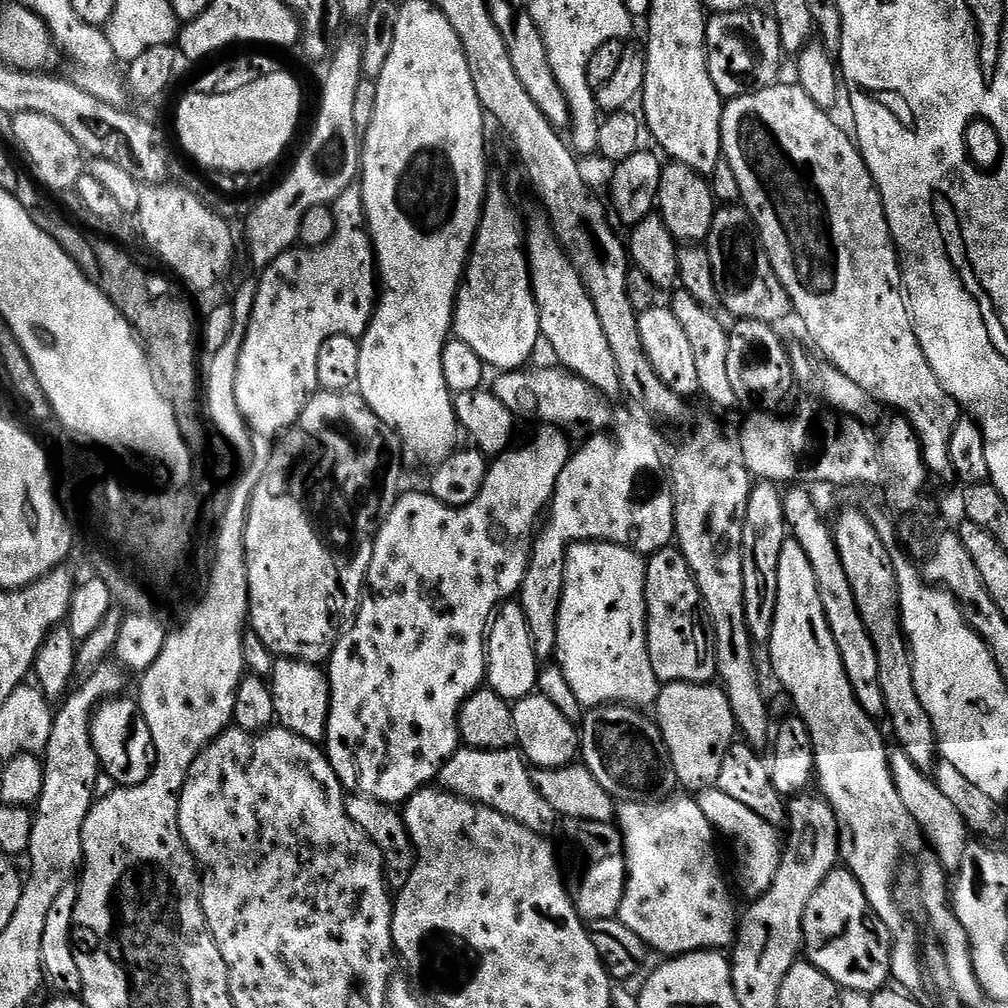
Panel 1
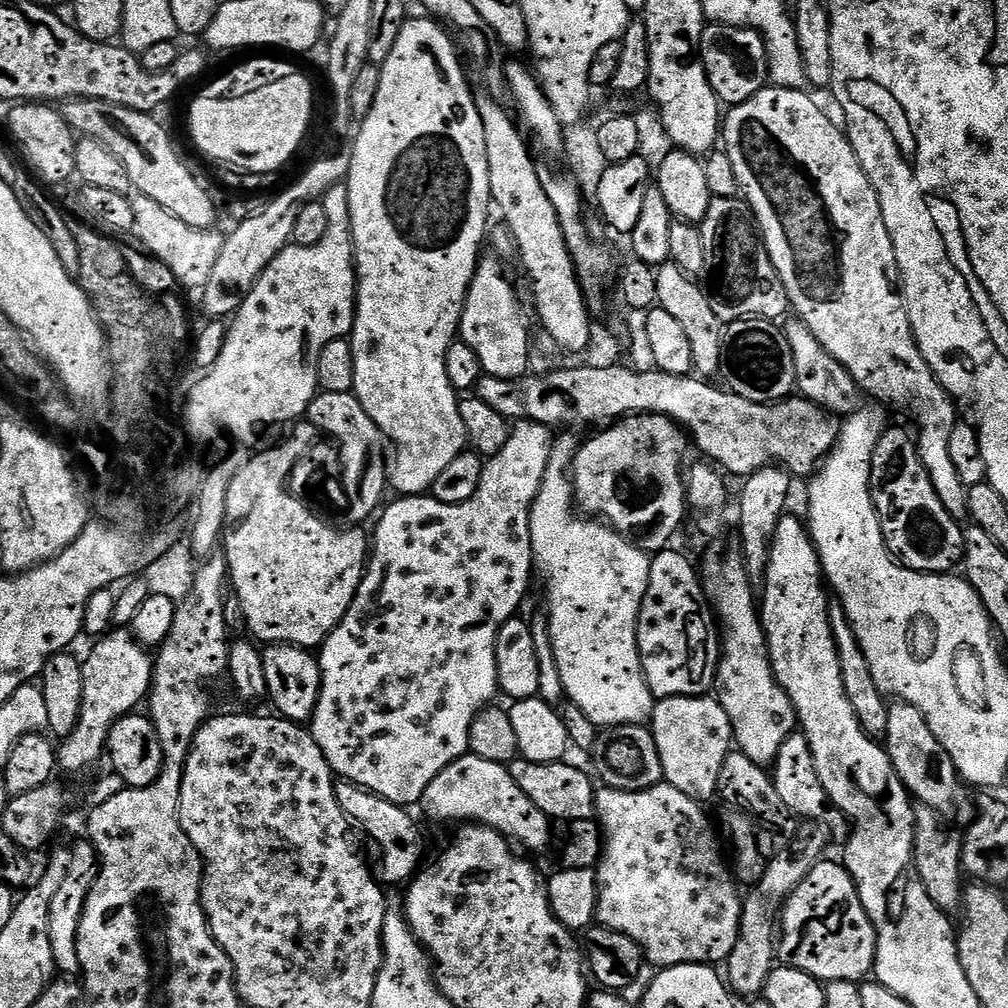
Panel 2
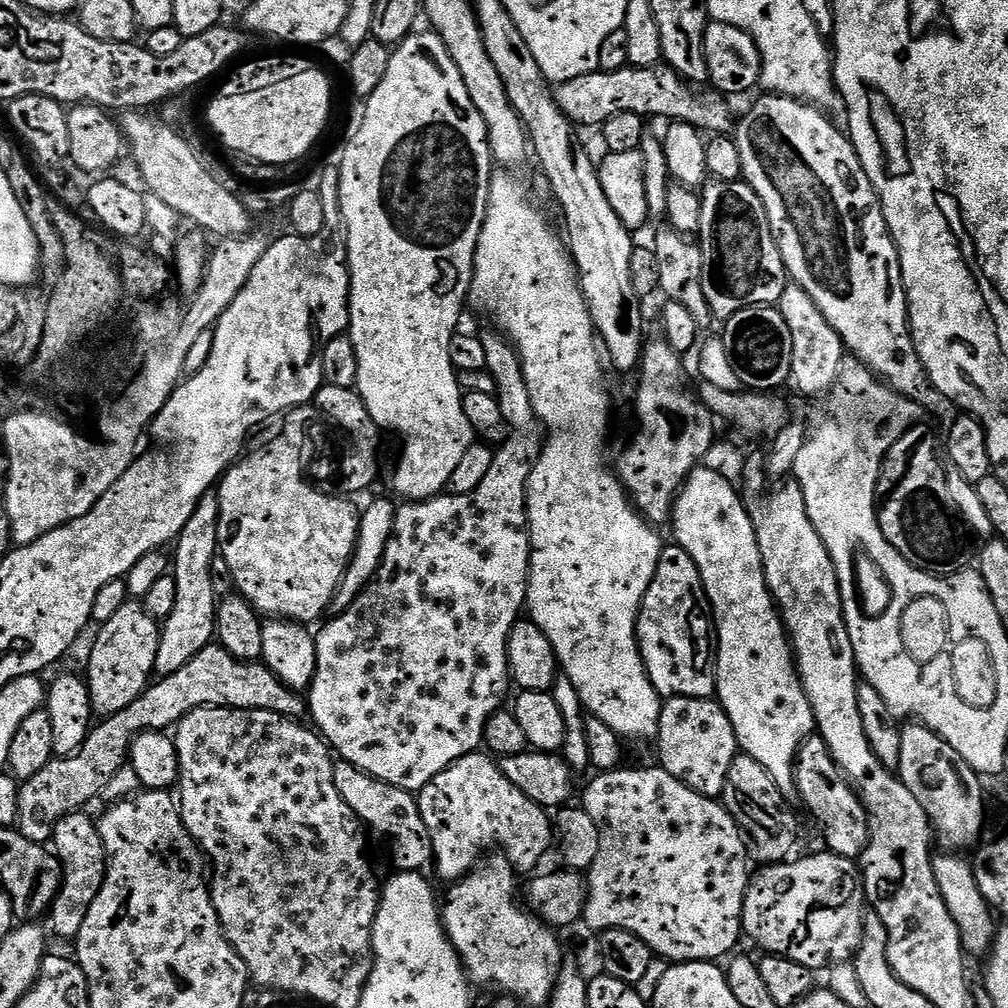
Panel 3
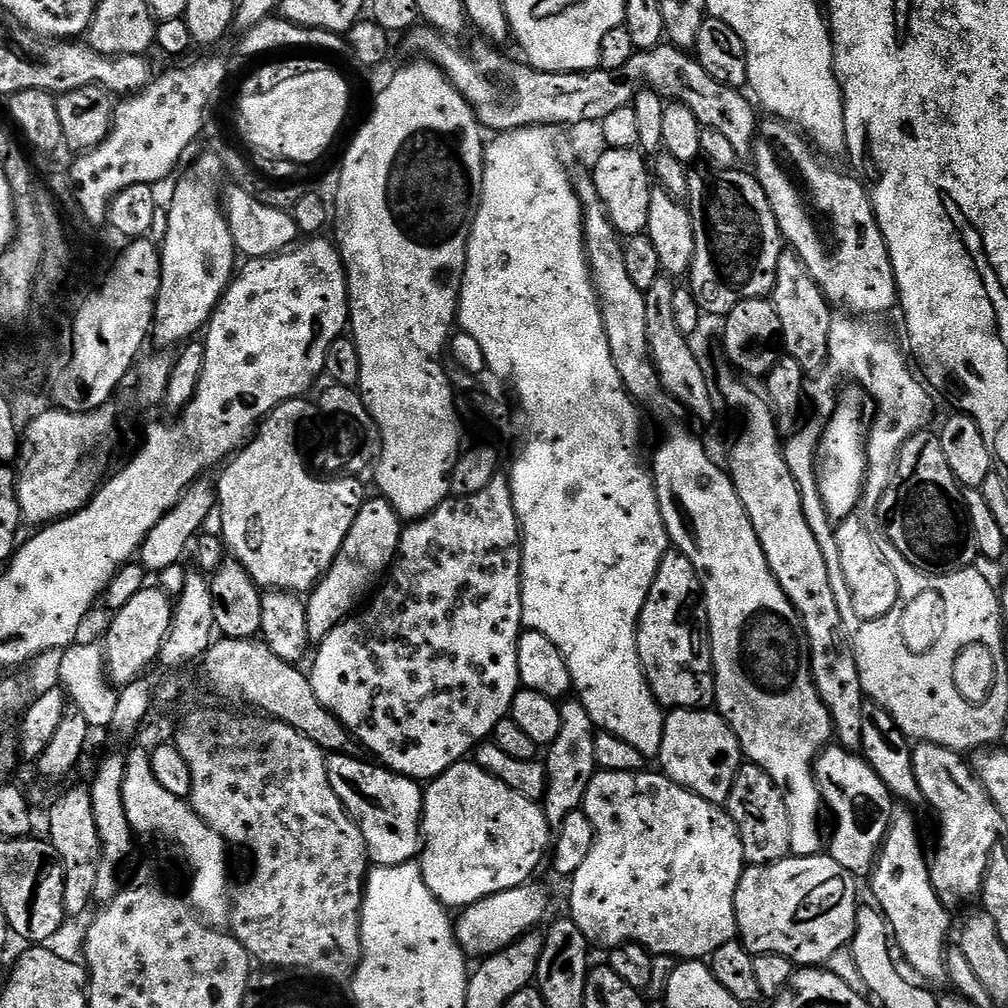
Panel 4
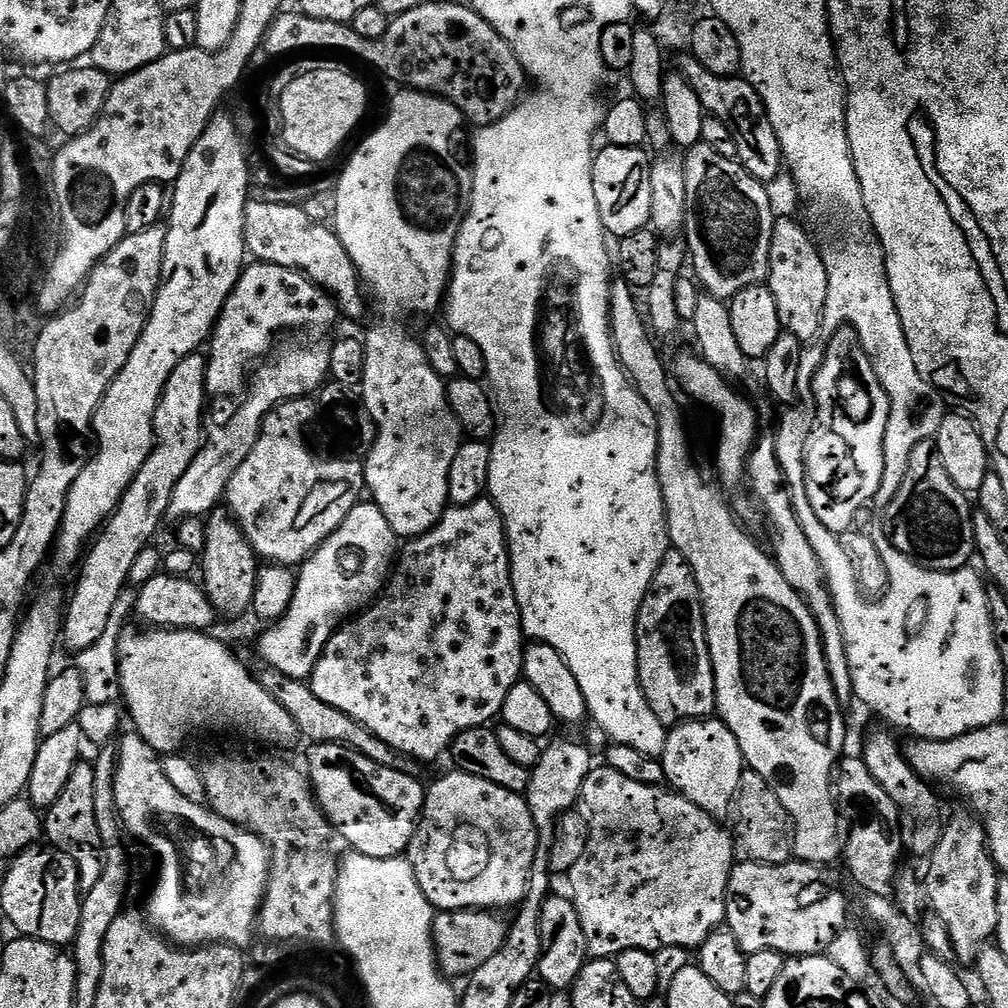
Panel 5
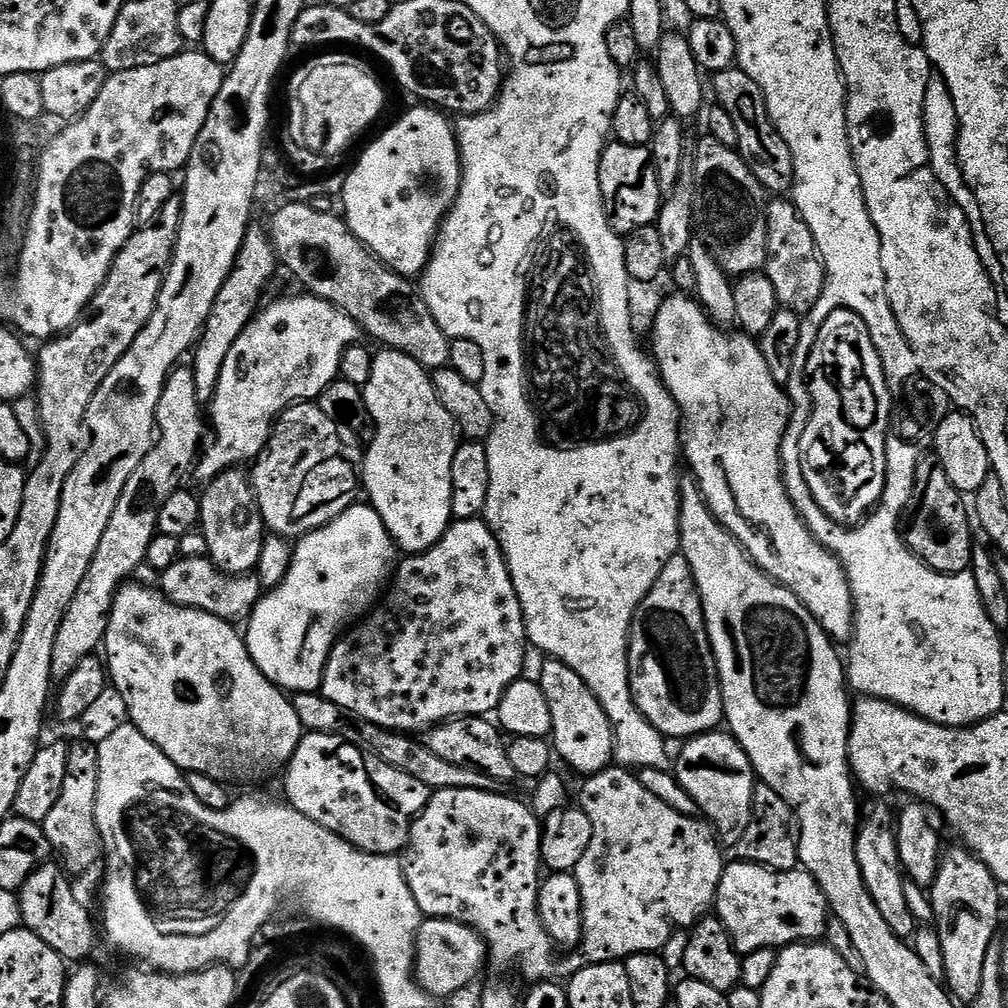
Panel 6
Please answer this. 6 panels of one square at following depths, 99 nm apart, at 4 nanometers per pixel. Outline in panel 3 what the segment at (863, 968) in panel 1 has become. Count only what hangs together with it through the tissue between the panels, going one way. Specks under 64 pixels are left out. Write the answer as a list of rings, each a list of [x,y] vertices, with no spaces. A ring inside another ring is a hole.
[[[821,850],[817,856],[770,864],[748,882],[742,932],[765,953],[785,956],[813,970],[846,964],[862,942],[866,897],[856,860]]]

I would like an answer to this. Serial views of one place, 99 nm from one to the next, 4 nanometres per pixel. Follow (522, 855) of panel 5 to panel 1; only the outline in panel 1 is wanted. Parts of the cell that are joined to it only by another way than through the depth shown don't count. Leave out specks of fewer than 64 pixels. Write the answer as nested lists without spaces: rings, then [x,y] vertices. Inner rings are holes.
[[[461,747],[440,767],[438,784],[441,789],[463,796],[466,800],[485,804],[488,808],[498,810],[498,814],[541,834],[547,833],[547,828],[558,820],[550,802],[538,794],[525,757],[512,748],[491,752],[481,748]]]

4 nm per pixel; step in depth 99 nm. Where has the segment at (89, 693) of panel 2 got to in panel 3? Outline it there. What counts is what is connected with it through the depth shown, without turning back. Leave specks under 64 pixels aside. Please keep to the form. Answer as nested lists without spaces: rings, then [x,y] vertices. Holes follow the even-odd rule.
[[[129,602],[110,618],[110,622],[99,625],[98,631],[88,656],[86,679],[95,715],[103,718],[126,710],[126,706],[148,687],[158,654],[161,625],[144,609],[143,603]]]

